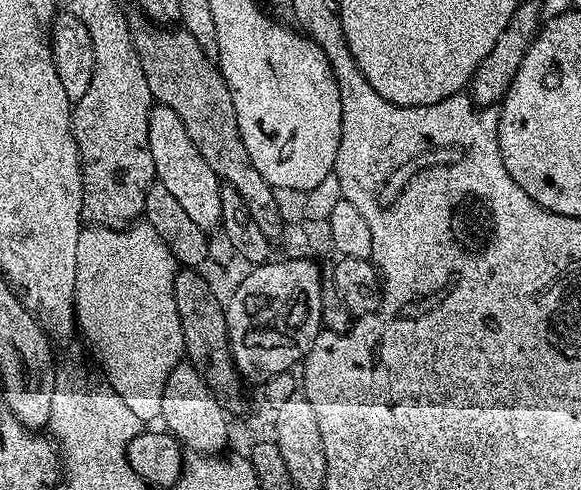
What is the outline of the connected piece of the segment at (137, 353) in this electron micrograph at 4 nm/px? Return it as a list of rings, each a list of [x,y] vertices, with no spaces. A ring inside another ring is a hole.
[[[87,224],[82,227],[77,236],[77,272],[75,273],[75,321],[78,329],[83,330],[89,345],[95,349],[99,357],[99,366],[103,369],[102,377],[111,387],[116,398],[119,399],[124,411],[135,418],[140,418],[143,424],[151,424],[159,418],[161,412],[161,396],[165,392],[165,380],[169,380],[169,372],[173,372],[175,366],[180,365],[184,357],[183,333],[181,332],[181,320],[177,316],[177,300],[175,299],[175,275],[177,263],[175,257],[169,252],[165,240],[157,236],[157,232],[146,224],[131,224],[126,228],[112,228],[98,224]]]

